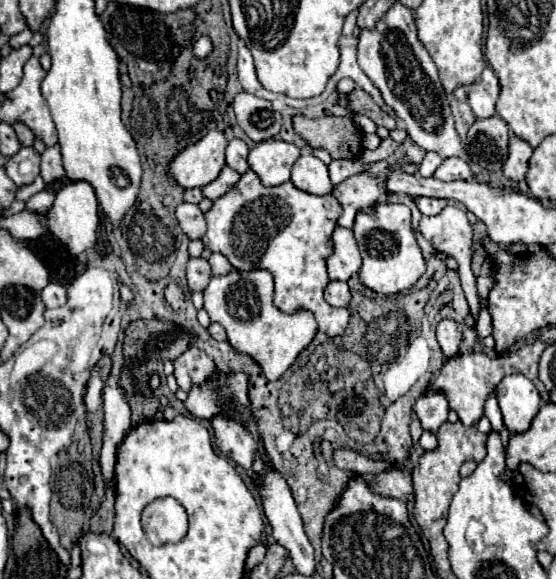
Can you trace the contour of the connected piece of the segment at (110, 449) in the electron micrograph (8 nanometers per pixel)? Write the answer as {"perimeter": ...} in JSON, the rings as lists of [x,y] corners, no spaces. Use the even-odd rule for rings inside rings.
{"perimeter":[[[108,380],[104,386],[104,446],[100,452],[100,470],[102,470],[106,484],[110,484],[114,478],[116,446],[120,444],[120,440],[126,436],[128,430],[130,430],[130,406],[128,406],[124,394],[120,392],[120,388],[116,384],[110,384],[110,380]]]}

